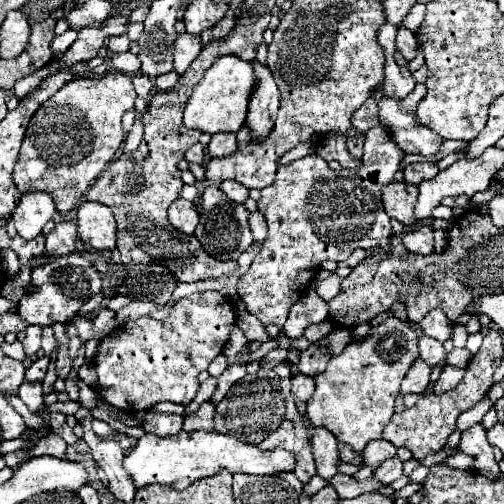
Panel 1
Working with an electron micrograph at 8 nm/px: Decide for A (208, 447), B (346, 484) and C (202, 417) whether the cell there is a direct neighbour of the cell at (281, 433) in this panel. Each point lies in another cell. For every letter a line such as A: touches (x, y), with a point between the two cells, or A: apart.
A: touches (273, 448)
B: apart
C: apart

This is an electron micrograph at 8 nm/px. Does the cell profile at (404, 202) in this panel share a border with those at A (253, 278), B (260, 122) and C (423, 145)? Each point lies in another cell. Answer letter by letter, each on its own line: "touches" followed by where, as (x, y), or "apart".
A: touches (381, 200)
B: apart
C: apart

